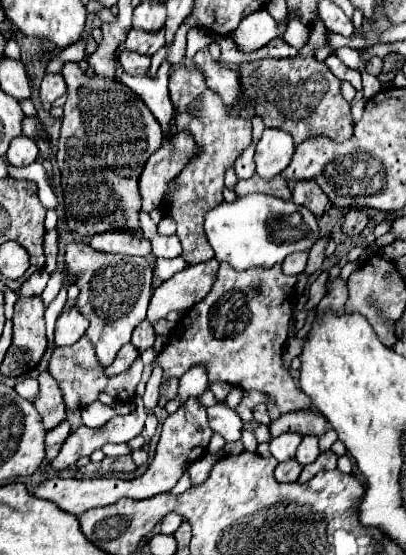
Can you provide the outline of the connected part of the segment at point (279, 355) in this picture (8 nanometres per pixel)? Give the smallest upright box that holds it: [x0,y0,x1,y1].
[157,266,311,420]

